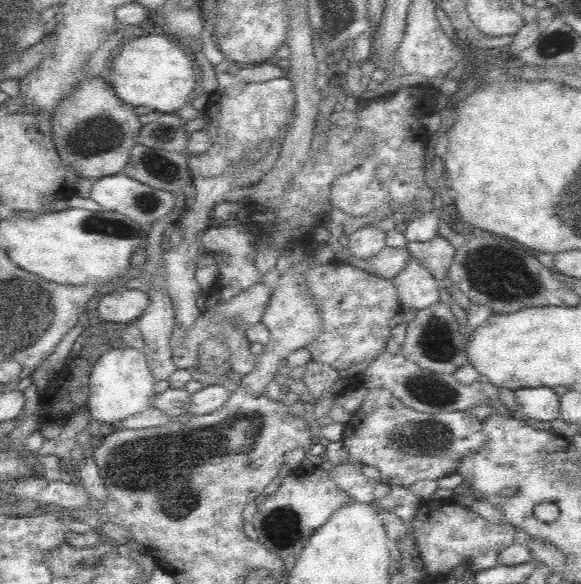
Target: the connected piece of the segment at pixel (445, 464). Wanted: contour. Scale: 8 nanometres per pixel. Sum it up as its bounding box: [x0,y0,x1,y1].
[341,389,486,487]

